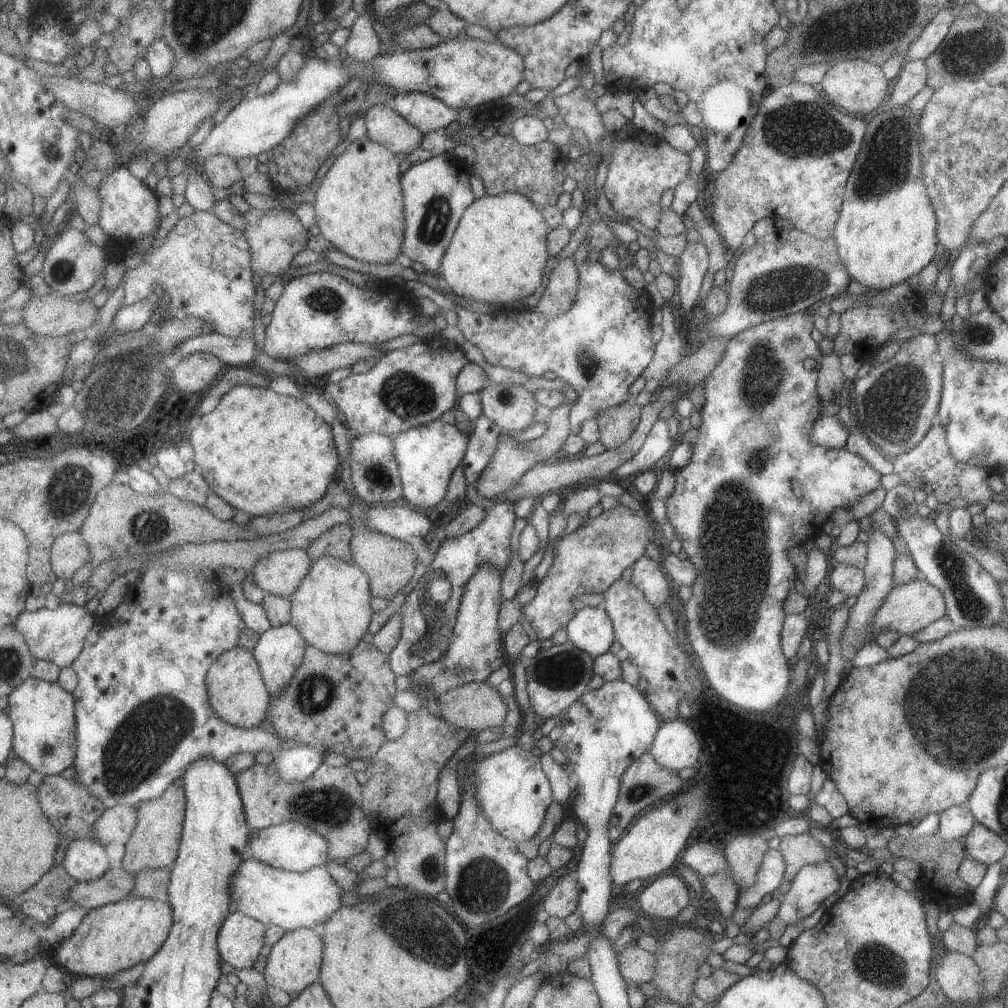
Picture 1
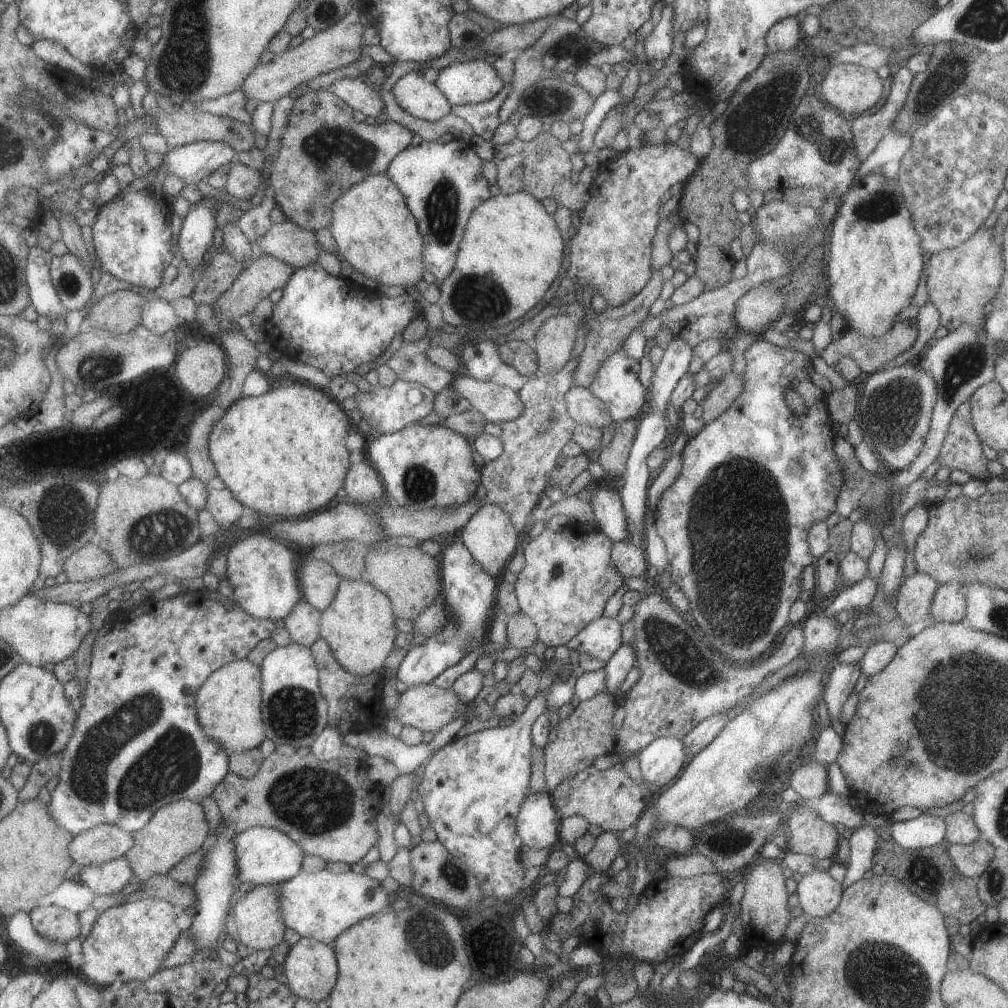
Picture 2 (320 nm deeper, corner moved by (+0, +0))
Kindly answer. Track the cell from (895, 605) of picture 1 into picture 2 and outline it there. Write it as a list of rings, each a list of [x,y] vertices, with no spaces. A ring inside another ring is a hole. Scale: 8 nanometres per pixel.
[[[959,583],[937,585],[930,606],[934,623],[961,623],[965,620],[966,600]]]

